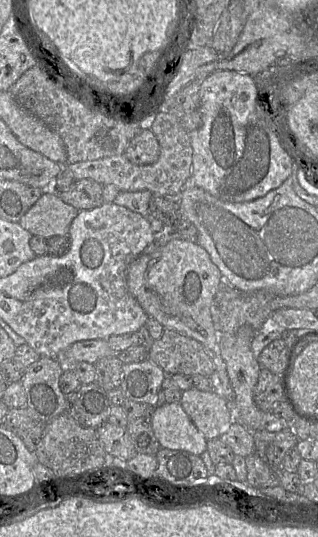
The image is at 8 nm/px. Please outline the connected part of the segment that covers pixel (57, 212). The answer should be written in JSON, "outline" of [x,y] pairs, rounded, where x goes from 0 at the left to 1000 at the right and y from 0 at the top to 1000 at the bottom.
{"outline":[[[164,352],[138,354],[132,365],[57,413],[69,425],[145,447],[217,436],[217,425],[248,393],[192,372]]]}

